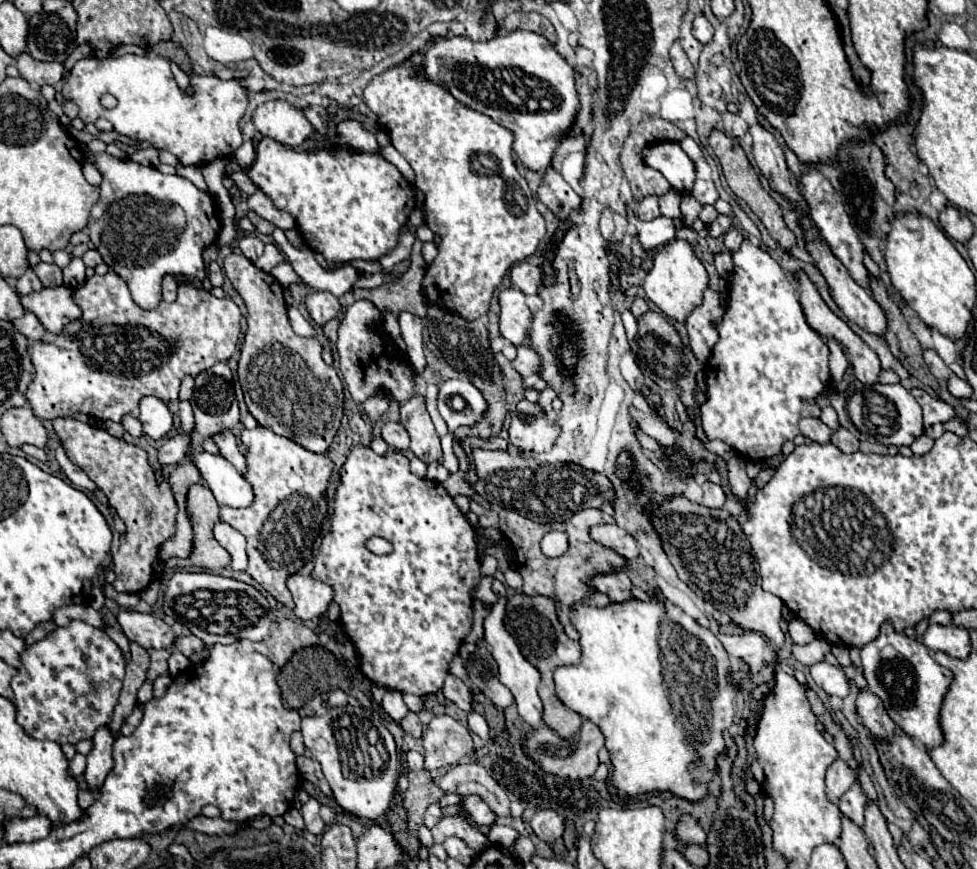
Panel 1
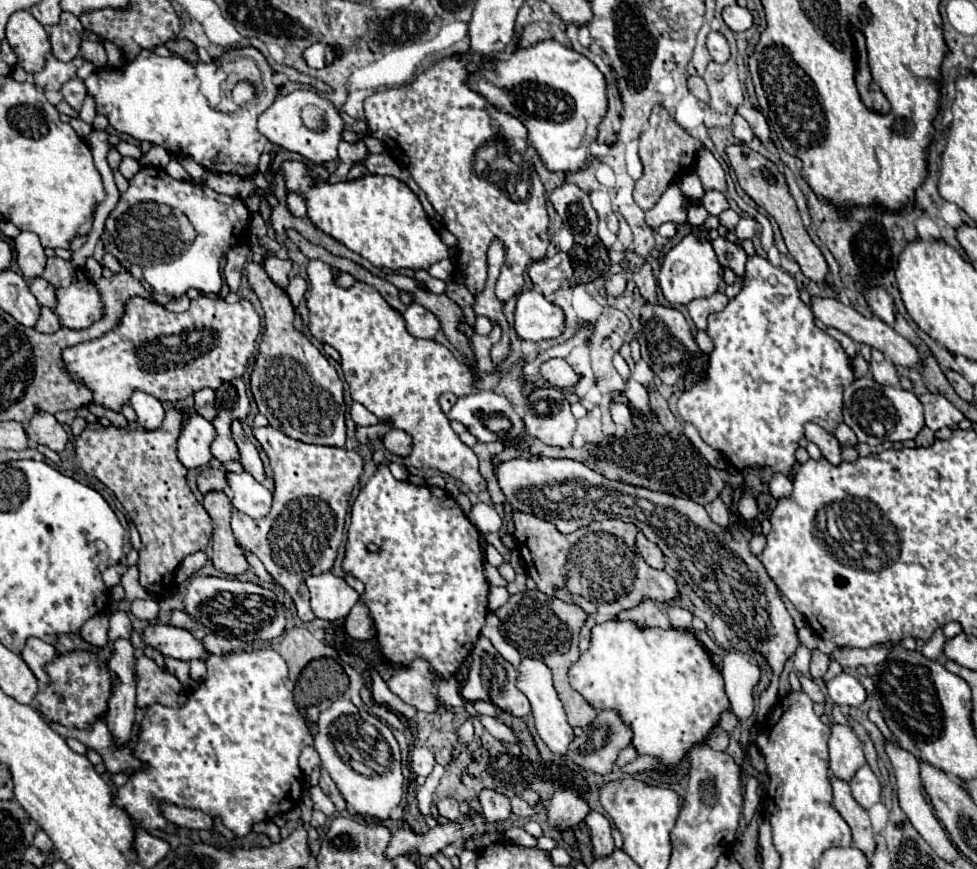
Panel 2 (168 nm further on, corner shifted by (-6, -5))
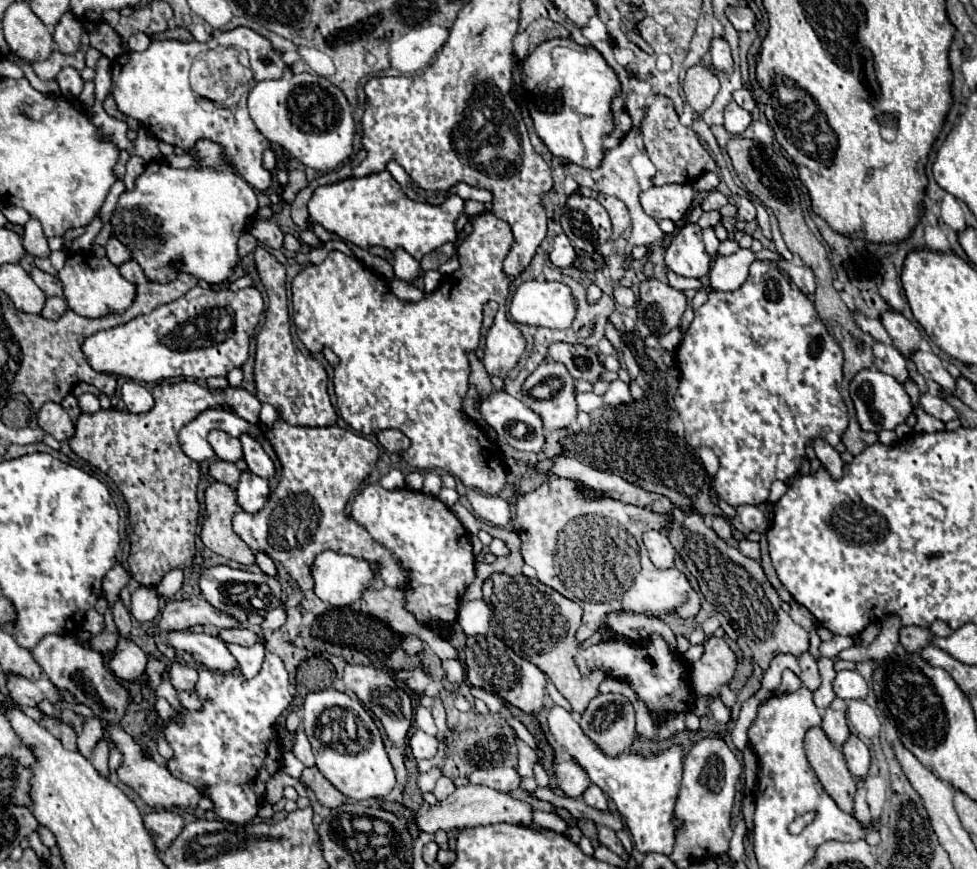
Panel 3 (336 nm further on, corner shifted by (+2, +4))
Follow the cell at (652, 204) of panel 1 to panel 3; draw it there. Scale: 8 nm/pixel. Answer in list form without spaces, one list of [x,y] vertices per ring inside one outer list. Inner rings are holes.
[[[686,183],[650,187],[640,193],[644,211],[656,221],[660,219],[672,219],[674,223],[680,221],[686,215],[688,207],[692,205],[692,199],[694,199],[694,189]]]

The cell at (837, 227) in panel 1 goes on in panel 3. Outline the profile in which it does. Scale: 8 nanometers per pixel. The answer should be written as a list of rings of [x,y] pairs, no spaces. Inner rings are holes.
[[[886,311],[886,313],[882,315],[882,325],[884,325],[886,331],[890,333],[894,347],[896,347],[906,359],[910,359],[910,355],[912,355],[914,351],[918,351],[920,341],[922,341],[922,335],[920,335],[920,331],[918,331],[904,315],[900,315],[900,313],[896,313],[896,311]]]

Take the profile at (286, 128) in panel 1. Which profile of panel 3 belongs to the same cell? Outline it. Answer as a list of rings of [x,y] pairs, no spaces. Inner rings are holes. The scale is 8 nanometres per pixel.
[[[298,73],[260,81],[248,95],[248,111],[258,131],[268,141],[282,145],[292,157],[314,171],[334,171],[354,153],[354,111],[346,95],[326,77]]]

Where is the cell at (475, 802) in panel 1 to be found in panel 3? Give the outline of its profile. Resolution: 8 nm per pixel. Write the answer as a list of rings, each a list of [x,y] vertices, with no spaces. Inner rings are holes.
[[[500,767],[500,769],[476,769],[470,775],[470,783],[474,785],[486,785],[492,789],[498,789],[502,793],[510,793],[520,787],[522,777],[514,767]]]

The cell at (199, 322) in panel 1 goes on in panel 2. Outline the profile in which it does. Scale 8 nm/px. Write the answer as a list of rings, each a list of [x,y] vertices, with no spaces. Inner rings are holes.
[[[200,294],[190,302],[190,308],[182,314],[170,312],[162,306],[154,306],[142,296],[132,296],[124,304],[124,316],[118,320],[118,326],[96,340],[80,342],[62,352],[62,362],[66,372],[92,392],[92,402],[114,412],[120,412],[124,404],[130,402],[134,390],[142,390],[160,402],[180,402],[186,396],[192,396],[200,388],[218,388],[222,382],[242,376],[248,360],[254,352],[256,338],[260,334],[260,318],[248,300],[236,304],[226,304],[218,296]]]

